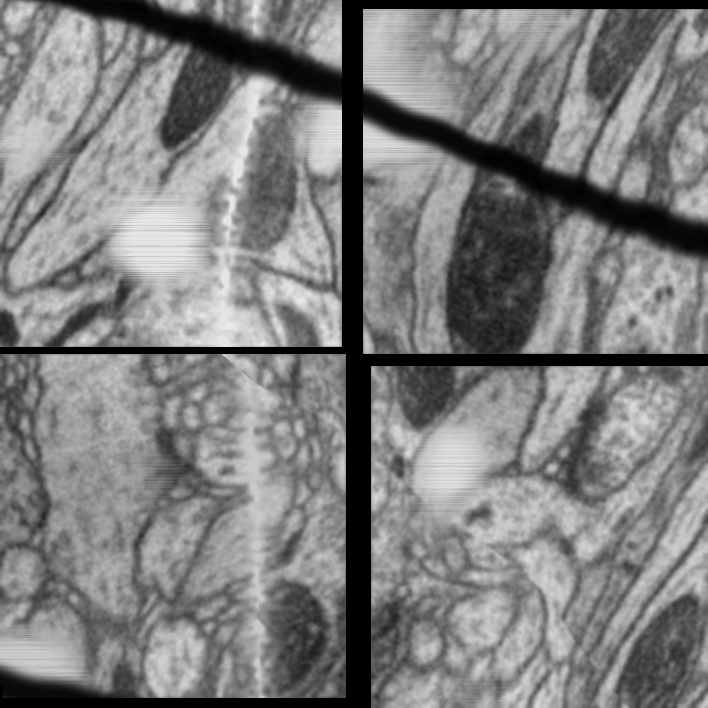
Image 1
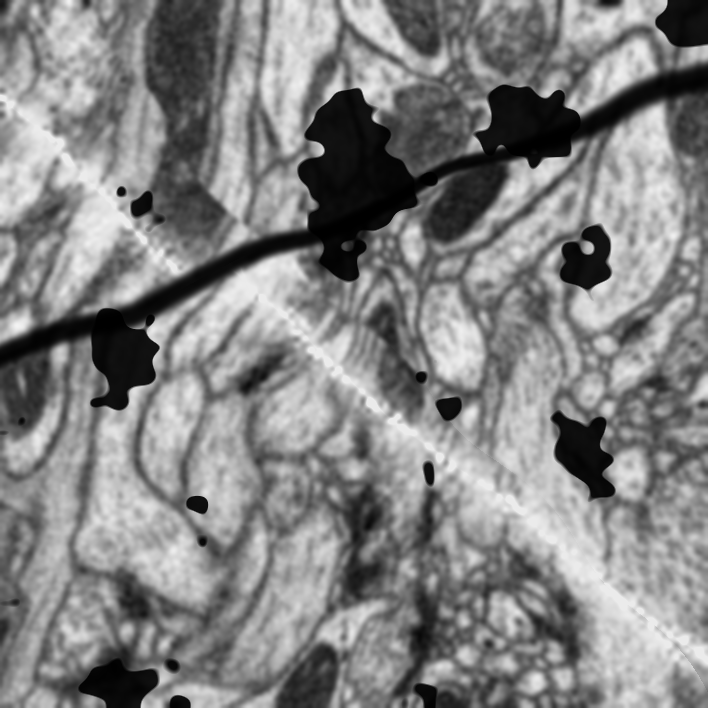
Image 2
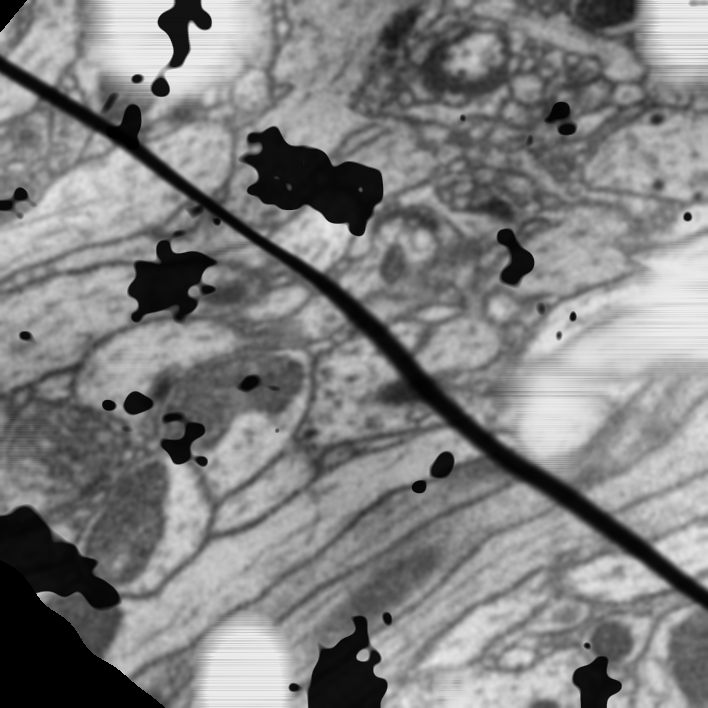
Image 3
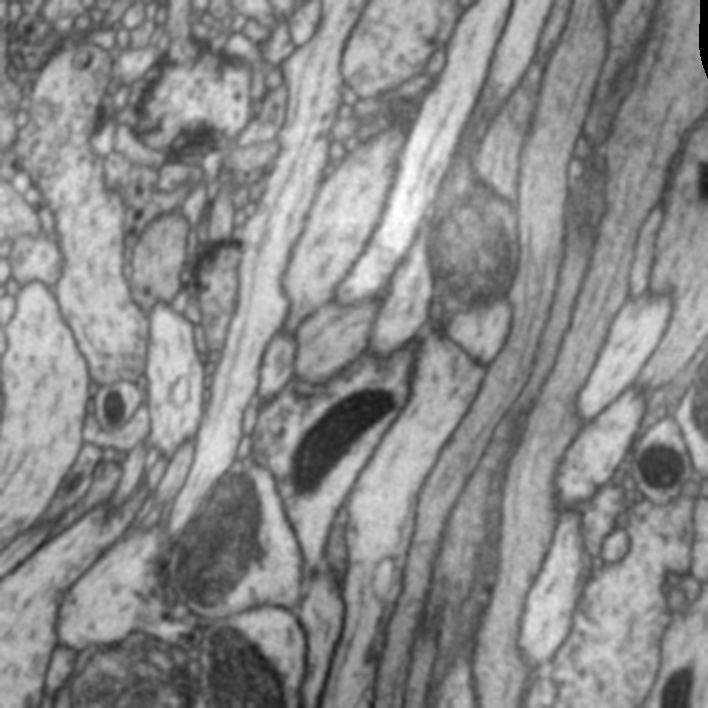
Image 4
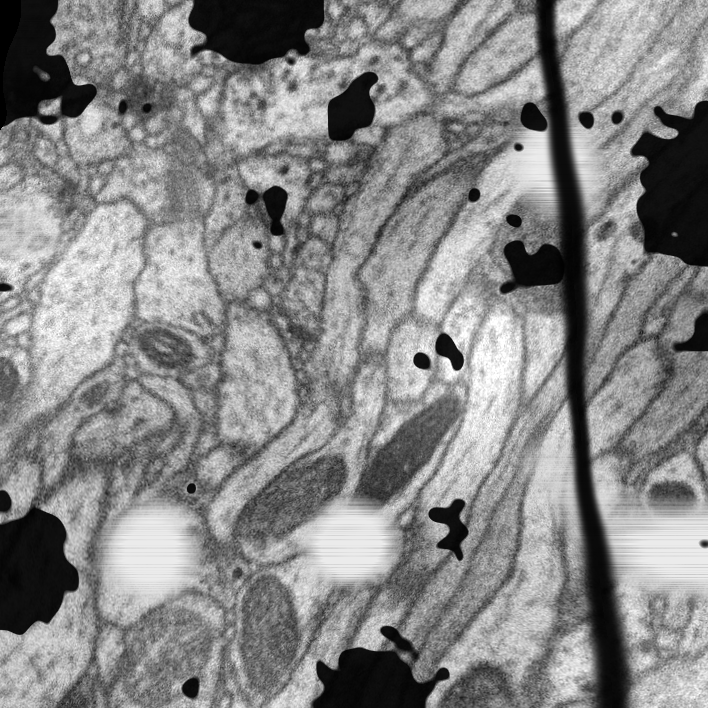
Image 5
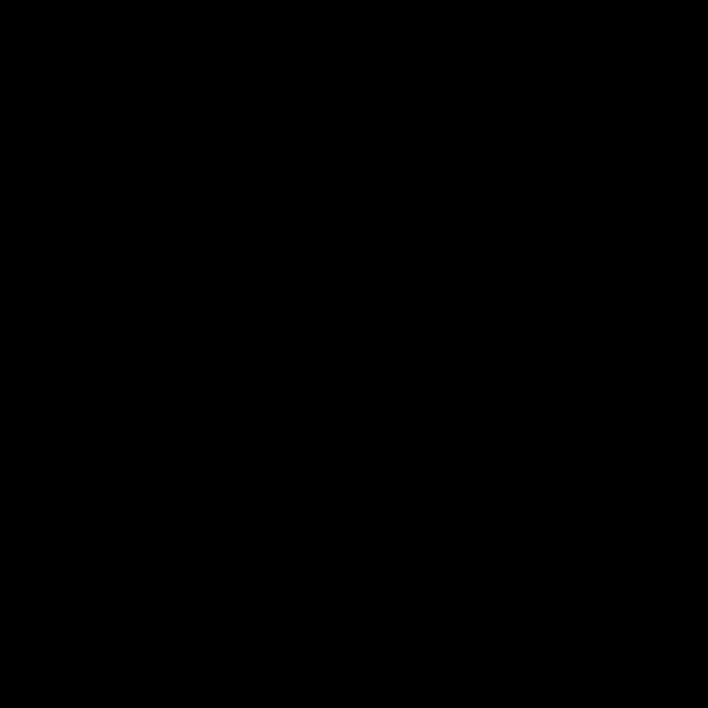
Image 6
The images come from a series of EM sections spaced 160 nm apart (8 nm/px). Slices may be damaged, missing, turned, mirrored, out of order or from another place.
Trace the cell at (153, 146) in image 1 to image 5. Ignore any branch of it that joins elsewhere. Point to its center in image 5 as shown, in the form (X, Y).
(37, 641)

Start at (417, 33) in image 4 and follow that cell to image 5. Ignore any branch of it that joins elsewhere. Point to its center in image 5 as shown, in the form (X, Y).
(512, 47)

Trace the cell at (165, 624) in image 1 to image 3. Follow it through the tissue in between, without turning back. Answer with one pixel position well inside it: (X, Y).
(300, 251)

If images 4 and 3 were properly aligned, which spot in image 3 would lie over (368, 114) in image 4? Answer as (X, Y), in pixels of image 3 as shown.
(580, 200)

